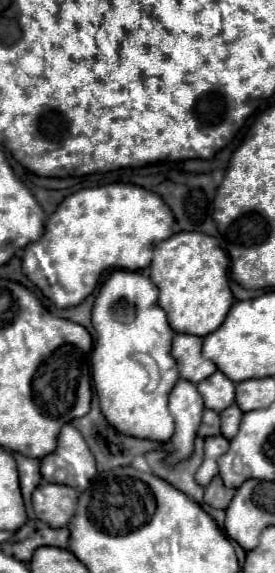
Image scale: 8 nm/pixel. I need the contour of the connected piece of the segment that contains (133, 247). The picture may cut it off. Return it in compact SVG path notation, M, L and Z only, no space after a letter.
M109 183L93 189L81 189L59 203L57 211L47 219L45 235L24 249L22 271L56 307L75 307L95 291L103 273L111 269L145 269L151 263L153 245L173 235L173 221L173 213L165 201L157 193L139 185Z

